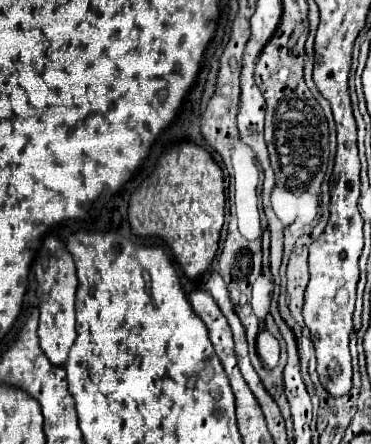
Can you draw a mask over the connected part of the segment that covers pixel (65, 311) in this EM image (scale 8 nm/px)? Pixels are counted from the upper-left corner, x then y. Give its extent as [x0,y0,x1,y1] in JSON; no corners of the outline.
[33,235,77,365]

